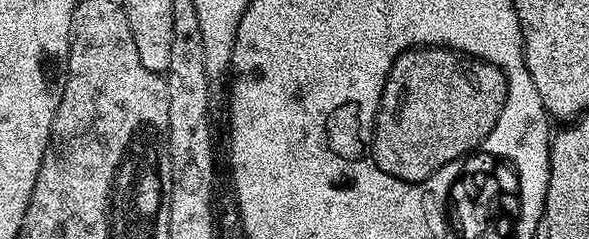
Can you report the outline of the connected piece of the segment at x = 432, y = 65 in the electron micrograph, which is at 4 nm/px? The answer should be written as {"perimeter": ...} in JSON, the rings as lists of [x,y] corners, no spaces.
{"perimeter":[[[409,49],[397,56],[385,80],[377,118],[373,120],[373,161],[387,171],[387,175],[400,181],[408,177],[425,177],[425,173],[429,173],[429,169],[437,169],[441,161],[449,161],[449,157],[465,153],[469,145],[477,147],[477,141],[483,140],[491,127],[495,127],[506,99],[507,79],[499,67],[470,57],[468,53],[459,53],[456,49]]]}

